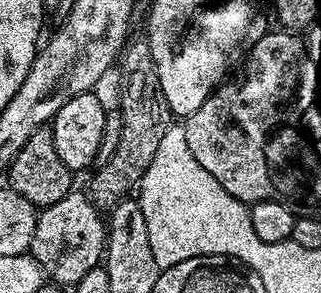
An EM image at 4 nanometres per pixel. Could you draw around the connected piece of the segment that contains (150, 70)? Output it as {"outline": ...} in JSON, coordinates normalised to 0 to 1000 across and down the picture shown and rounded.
{"outline":[[[455,126],[405,133],[374,174],[361,246],[371,280],[371,352],[364,369],[380,396],[377,481],[336,556],[293,577],[296,594],[271,638],[271,666],[315,724],[340,724],[417,652],[436,611],[477,553],[514,451],[539,423],[539,392],[523,341],[502,304],[498,259],[489,256],[486,218],[477,215],[474,167]]]}

